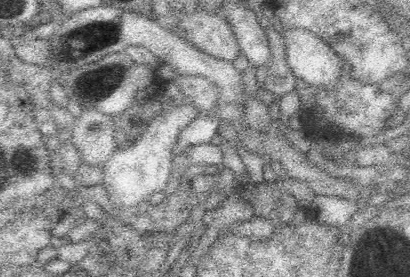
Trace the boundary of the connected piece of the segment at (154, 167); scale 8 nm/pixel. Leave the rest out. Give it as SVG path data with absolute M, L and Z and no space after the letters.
M172 103L166 109L162 109L148 123L144 133L135 138L132 143L118 147L110 154L108 161L104 163L104 185L116 207L134 207L146 201L152 193L158 193L166 187L172 169L174 143L178 141L186 124L199 115L196 107L190 103Z

